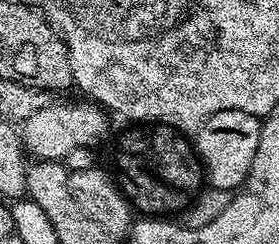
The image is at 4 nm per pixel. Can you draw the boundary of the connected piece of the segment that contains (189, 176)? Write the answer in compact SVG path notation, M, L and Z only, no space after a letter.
M152 124L136 126L120 140L118 146L119 189L130 202L131 207L144 216L170 216L172 212L181 213L202 188L202 169L193 145L183 139L179 131L171 126Z

